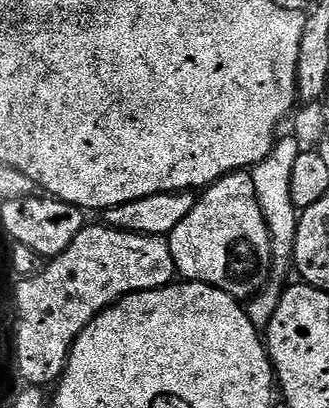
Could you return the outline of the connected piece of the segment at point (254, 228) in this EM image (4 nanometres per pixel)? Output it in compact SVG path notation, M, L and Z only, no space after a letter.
M249 170L232 171L205 188L195 198L192 213L188 213L188 217L184 217L184 221L180 221L176 229L172 229L168 238L175 272L183 280L192 283L207 283L228 293L233 299L246 301L261 292L267 280L271 278L273 245L269 227L257 203L256 188Z

